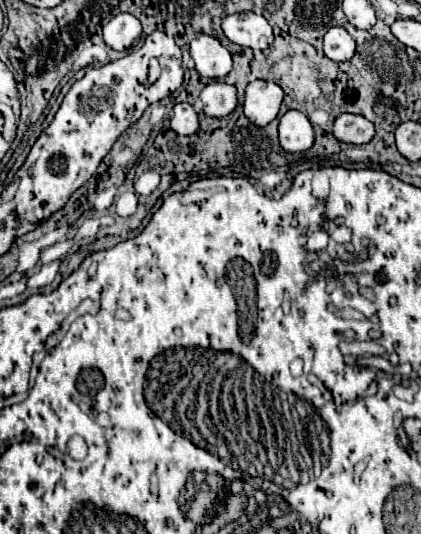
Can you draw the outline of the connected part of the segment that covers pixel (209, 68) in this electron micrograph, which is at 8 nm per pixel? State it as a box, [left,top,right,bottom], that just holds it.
[191,33,231,79]

